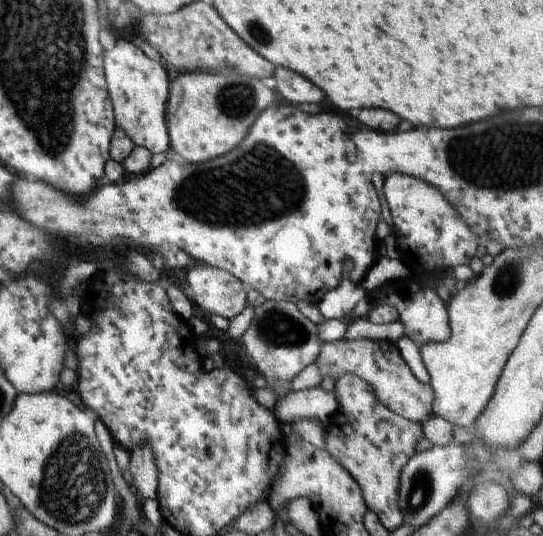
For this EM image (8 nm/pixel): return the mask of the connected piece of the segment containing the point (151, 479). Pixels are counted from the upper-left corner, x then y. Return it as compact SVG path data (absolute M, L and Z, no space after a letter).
M147 446L135 447L130 452L129 473L133 478L135 491L145 499L156 499L158 469L152 449Z

